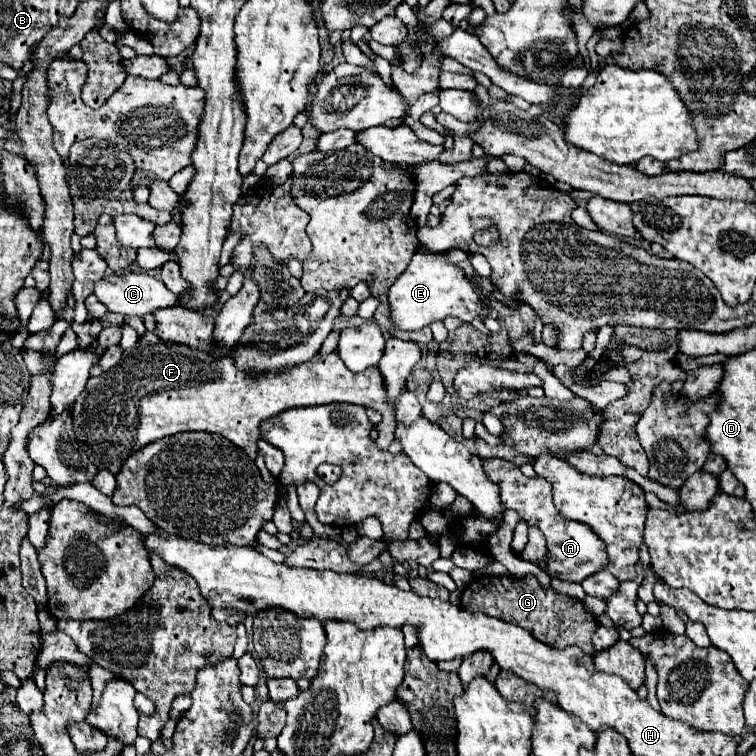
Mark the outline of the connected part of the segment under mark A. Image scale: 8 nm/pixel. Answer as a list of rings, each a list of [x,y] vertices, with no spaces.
[[[489,458],[483,460],[485,474],[497,482],[501,488],[501,500],[505,508],[513,508],[519,512],[523,520],[527,520],[529,526],[539,526],[541,532],[547,538],[547,558],[549,558],[549,570],[567,582],[583,582],[587,576],[595,574],[597,570],[603,570],[607,564],[605,556],[605,544],[601,544],[601,538],[587,526],[575,520],[565,520],[561,512],[557,512],[551,496],[551,484],[537,476],[537,478],[525,478],[519,468],[515,468],[507,460]]]

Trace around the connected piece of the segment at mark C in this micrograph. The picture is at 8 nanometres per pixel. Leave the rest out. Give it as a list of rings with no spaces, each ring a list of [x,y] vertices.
[[[127,272],[127,274],[113,274],[99,280],[93,288],[93,294],[107,306],[109,312],[117,312],[123,316],[145,316],[155,312],[157,308],[169,308],[177,304],[177,296],[165,288],[161,280],[147,272]]]

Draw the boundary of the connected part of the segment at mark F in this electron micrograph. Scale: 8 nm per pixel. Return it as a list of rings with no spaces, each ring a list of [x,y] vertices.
[[[151,344],[151,346],[135,346],[125,350],[123,360],[113,366],[109,372],[95,376],[87,382],[85,392],[73,404],[73,422],[77,438],[83,440],[83,446],[93,460],[95,466],[105,466],[109,472],[117,474],[121,464],[133,456],[137,450],[147,446],[153,440],[163,436],[179,434],[179,432],[211,432],[219,434],[239,448],[243,448],[251,458],[257,456],[257,440],[261,434],[261,424],[279,412],[301,406],[321,406],[331,402],[349,403],[375,408],[383,414],[383,430],[379,432],[377,446],[389,448],[393,442],[393,408],[389,408],[389,400],[385,400],[385,386],[381,384],[381,372],[377,368],[369,368],[361,374],[349,372],[337,352],[317,354],[313,360],[305,364],[297,364],[297,368],[289,368],[289,372],[267,372],[265,376],[249,376],[243,368],[235,366],[231,354],[213,356],[203,350],[185,348],[181,344]]]

